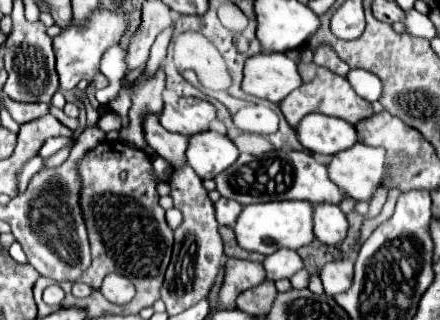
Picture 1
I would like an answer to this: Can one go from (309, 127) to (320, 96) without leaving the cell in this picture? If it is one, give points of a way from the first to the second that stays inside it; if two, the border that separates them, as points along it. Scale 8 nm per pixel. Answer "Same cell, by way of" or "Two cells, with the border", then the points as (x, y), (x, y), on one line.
Two cells, with the border (295, 127), (300, 123), (300, 120), (304, 119), (304, 116), (312, 115), (313, 113), (341, 118), (355, 125)

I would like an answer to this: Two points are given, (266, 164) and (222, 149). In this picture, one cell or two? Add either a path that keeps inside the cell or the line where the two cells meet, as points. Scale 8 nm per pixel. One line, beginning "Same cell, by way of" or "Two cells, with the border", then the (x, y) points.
Two cells, with the border (214, 179), (220, 172), (230, 168), (238, 160), (240, 154)

